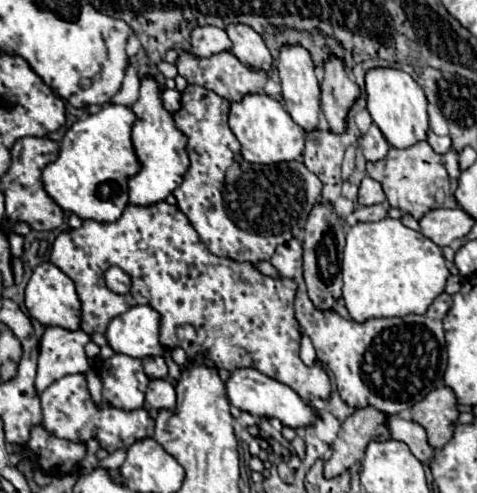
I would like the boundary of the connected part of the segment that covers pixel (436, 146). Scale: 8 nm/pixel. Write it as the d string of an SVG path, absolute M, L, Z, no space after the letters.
M428 131L426 141L428 141L428 145L430 145L434 151L438 151L438 153L446 153L446 151L450 149L450 145L452 145L450 137L440 137L440 135L432 133L432 131Z

